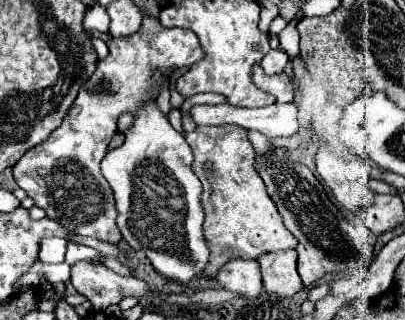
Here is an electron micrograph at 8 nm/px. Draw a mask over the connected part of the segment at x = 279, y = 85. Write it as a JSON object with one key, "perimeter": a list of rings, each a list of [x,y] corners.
{"perimeter":[[[255,66],[255,72],[253,72],[253,82],[273,94],[277,98],[277,102],[293,102],[295,100],[295,88],[293,88],[293,82],[287,78],[287,74],[279,74],[279,76],[265,76],[261,66]]]}

